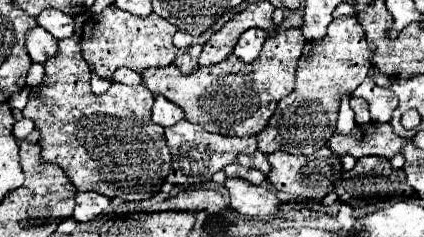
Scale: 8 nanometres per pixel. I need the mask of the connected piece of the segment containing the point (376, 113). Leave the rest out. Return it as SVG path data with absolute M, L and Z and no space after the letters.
M366 79L352 95L368 101L372 121L376 123L388 123L392 111L398 107L398 97L394 95L394 91L390 91L390 87L380 89L372 79Z

